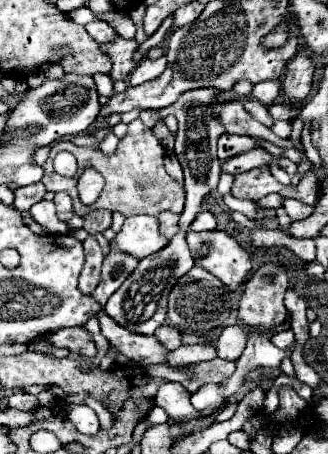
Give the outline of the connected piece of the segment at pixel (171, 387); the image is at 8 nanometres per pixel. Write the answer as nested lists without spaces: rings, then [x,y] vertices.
[[[165,382],[159,388],[157,404],[165,408],[165,412],[169,414],[169,418],[173,422],[187,422],[187,420],[193,420],[193,418],[211,416],[211,414],[221,410],[221,406],[207,408],[207,410],[195,410],[191,406],[191,402],[189,402],[189,392],[181,384],[177,384],[177,382]]]

